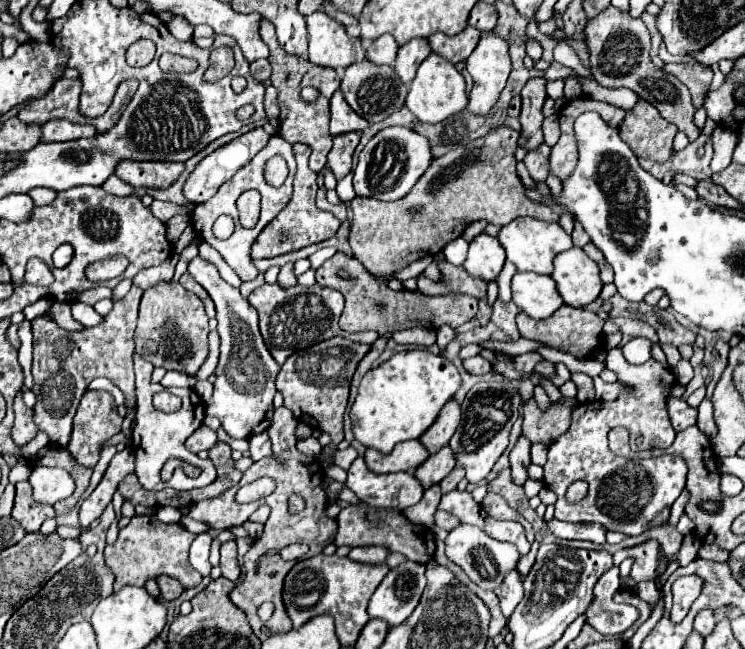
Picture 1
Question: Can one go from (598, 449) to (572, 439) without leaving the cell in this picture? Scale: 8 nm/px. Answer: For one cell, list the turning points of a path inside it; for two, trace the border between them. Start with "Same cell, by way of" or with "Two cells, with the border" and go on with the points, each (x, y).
Same cell, by way of (585, 442)

